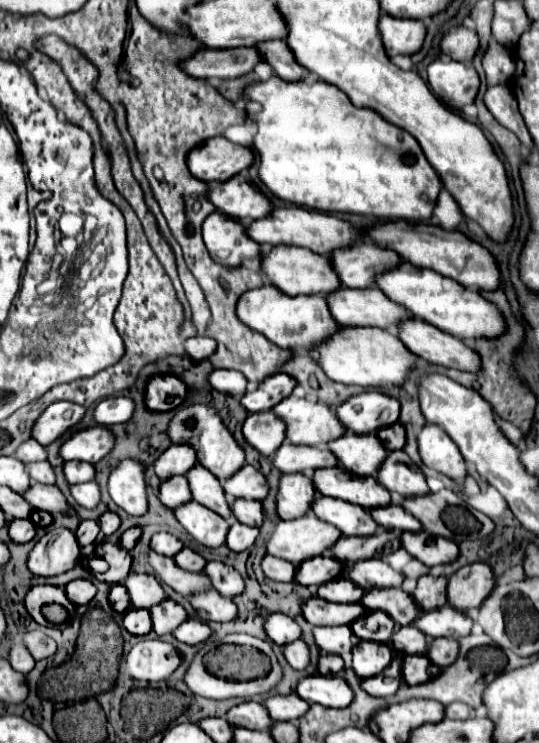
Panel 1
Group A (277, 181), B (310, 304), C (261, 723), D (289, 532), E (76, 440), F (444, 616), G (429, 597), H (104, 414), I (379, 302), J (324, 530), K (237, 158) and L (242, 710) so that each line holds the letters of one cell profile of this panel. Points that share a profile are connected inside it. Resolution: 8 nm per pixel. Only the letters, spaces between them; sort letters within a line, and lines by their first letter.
A
B
C L
D J
E
F
G
H
I
K

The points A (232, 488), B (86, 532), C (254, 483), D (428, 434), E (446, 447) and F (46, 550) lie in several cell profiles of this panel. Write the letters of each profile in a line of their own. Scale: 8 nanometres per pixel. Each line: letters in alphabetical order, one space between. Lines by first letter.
A C
B
D E
F

